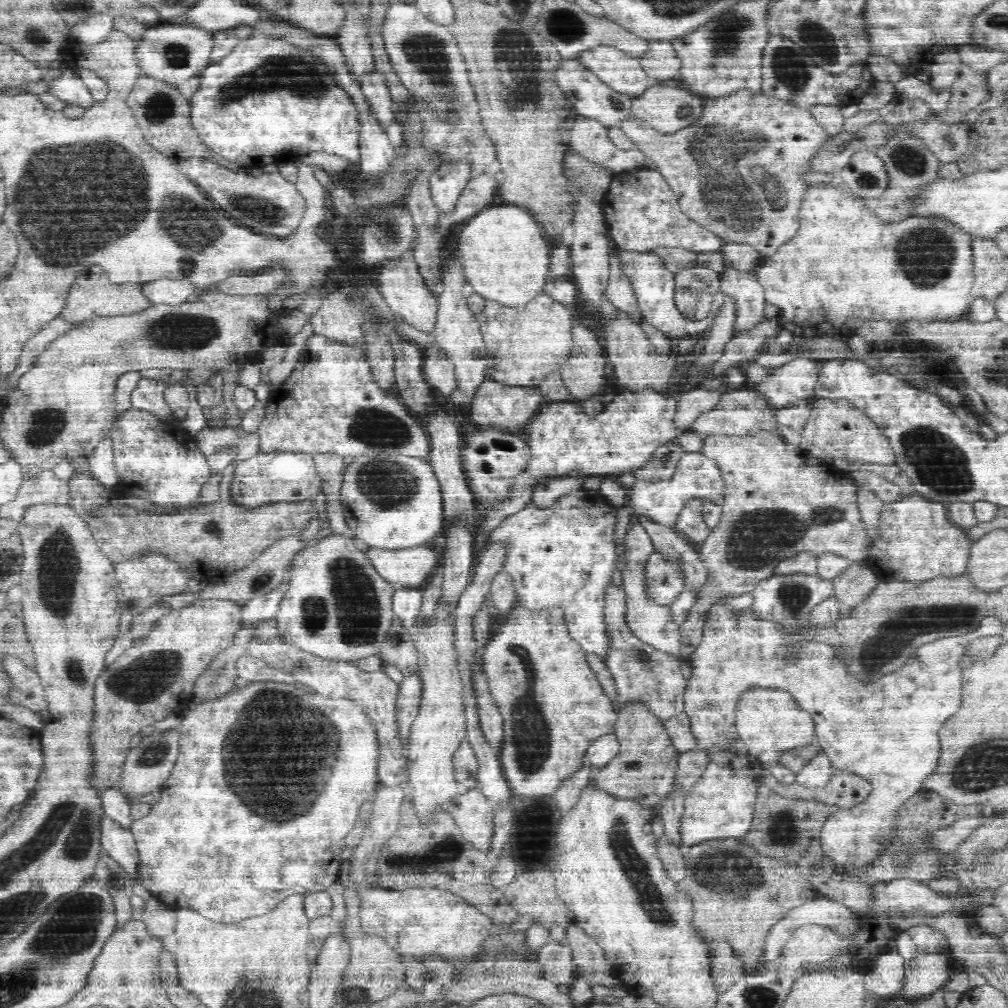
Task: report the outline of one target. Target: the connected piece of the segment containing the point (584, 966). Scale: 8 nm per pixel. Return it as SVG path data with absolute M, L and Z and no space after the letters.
M572 924L566 928L568 940L574 950L574 964L580 966L582 972L604 972L608 974L612 970L610 962L604 958L603 949L578 926Z

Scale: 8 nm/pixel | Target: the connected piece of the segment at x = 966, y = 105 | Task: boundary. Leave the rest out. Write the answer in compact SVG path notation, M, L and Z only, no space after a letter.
M962 68L960 76L952 84L950 108L941 114L948 122L961 122L962 116L974 109L984 98L988 98L986 91L986 73L976 72L972 68Z

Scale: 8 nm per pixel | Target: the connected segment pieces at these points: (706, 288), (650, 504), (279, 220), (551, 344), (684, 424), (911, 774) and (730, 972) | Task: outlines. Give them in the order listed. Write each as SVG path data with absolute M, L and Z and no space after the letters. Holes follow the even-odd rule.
M696 264L675 276L675 304L689 319L706 318L712 304L712 294L721 285L721 274Z
M686 451L677 463L674 475L670 479L636 479L630 495L631 513L642 518L646 523L654 523L667 528L673 527L686 501L695 498L710 498L721 502L724 489L722 472L716 460L700 451Z
M187 158L178 160L181 168L204 192L212 194L210 198L228 214L228 218L236 218L234 222L243 227L248 227L258 234L268 237L287 237L300 226L302 217L307 211L307 202L299 193L295 183L289 182L280 175L280 172L260 174L234 172L221 167L214 159Z
M540 294L532 302L528 302L528 306L516 306L516 308L488 300L486 308L475 315L483 334L484 353L487 360L485 378L504 383L506 386L537 387L548 374L558 370L568 360L568 354L572 352L574 342L572 342L573 334L570 330L574 326L574 309L556 302L548 294Z
M703 386L679 393L676 410L672 414L672 423L676 430L680 434L688 431L701 412L712 410L712 407L716 406L721 395L719 392L709 391Z
M724 600L712 608L708 614L707 624L704 627L704 636L695 648L687 662L691 665L692 676L687 680L683 711L692 720L692 733L699 740L699 747L711 750L711 763L704 769L702 776L690 786L684 798L684 812L681 811L680 840L683 848L704 842L714 838L744 837L744 834L752 834L753 818L755 817L756 786L762 779L762 764L750 755L738 755L731 743L736 740L737 730L734 728L733 707L736 698L740 696L740 690L744 686L780 686L788 690L804 710L812 714L814 726L816 726L816 740L820 744L820 750L828 754L828 758L835 768L848 768L852 772L863 776L871 784L871 794L855 806L838 809L823 826L823 847L828 856L837 866L836 872L853 870L860 866L866 866L876 858L876 852L880 850L880 840L891 837L892 822L894 822L894 810L896 806L906 802L916 792L924 788L922 782L926 782L938 768L940 762L940 738L938 730L942 728L944 720L948 720L958 708L962 690L940 690L956 686L954 678L960 678L960 665L958 660L968 643L980 636L992 636L1003 634L1005 623L999 616L986 614L973 633L961 637L939 638L926 644L926 648L920 648L922 654L910 656L904 672L892 672L884 678L872 682L872 684L860 684L856 678L848 676L842 662L836 658L834 650L827 643L804 643L801 648L800 662L794 666L784 664L784 636L786 631L778 628L772 622L764 622L754 619L750 609L743 610L734 615L724 607ZM918 688L926 688L928 696L908 696L914 694Z
M718 940L714 942L714 958L712 958L711 974L716 978L714 982L720 988L727 988L736 978L744 977L744 961L740 960L734 952L734 947L728 940Z

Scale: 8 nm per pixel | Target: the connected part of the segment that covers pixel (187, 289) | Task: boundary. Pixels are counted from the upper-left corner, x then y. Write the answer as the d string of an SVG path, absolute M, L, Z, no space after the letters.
M160 278L160 280L147 282L146 284L141 284L141 286L141 293L152 304L180 304L188 301L190 297L193 297L198 292L196 287L192 286L192 283L188 281L176 282L176 280L170 280L170 278Z

